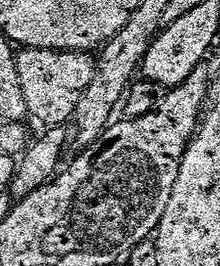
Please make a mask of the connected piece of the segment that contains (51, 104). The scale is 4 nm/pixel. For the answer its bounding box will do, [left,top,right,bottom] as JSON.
[16,48,96,128]

